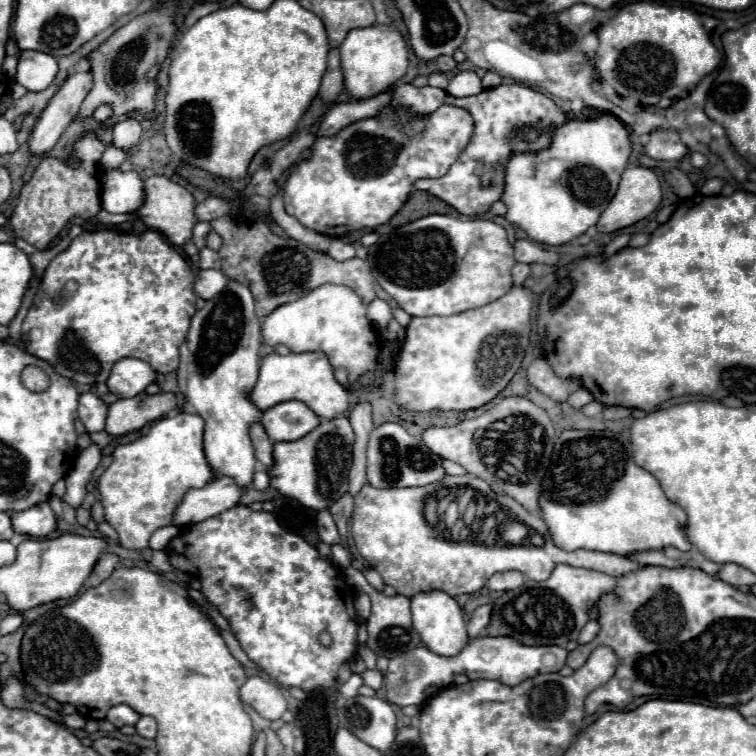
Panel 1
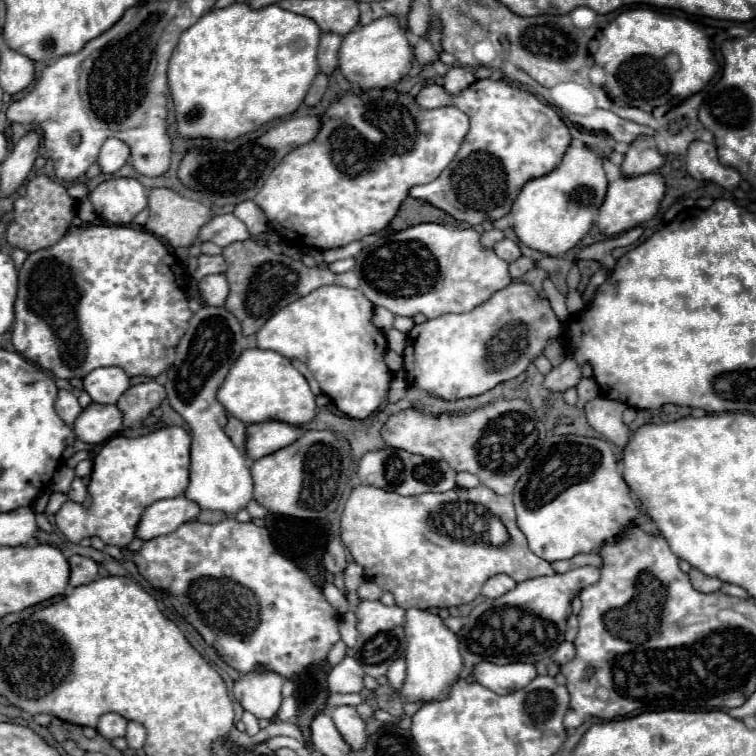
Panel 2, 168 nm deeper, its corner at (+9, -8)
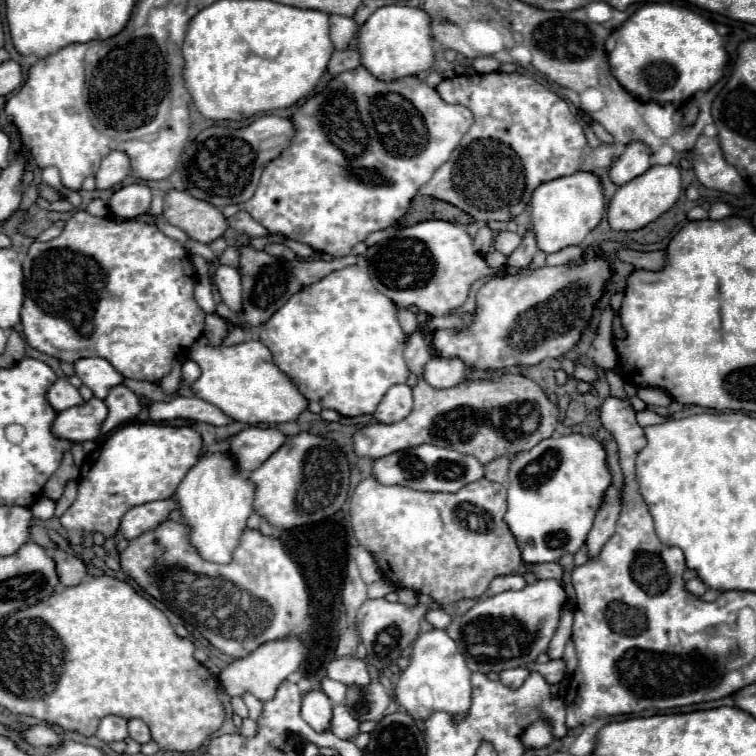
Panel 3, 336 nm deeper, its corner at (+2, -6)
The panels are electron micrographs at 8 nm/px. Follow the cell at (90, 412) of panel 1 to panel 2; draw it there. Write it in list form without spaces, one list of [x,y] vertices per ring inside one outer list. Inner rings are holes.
[[[59,389],[57,399],[55,399],[55,411],[57,411],[57,415],[59,415],[69,427],[73,427],[73,421],[77,419],[77,415],[79,415],[79,411],[81,411],[81,405],[79,405],[77,397],[75,397],[71,391]]]

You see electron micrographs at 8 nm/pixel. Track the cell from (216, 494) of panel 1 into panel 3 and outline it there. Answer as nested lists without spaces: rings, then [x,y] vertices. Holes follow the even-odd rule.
[[[164,499],[164,501],[152,501],[138,507],[132,507],[124,517],[120,525],[120,533],[126,539],[140,537],[142,533],[148,533],[150,529],[156,529],[162,521],[168,521],[170,513],[178,509],[178,501]]]

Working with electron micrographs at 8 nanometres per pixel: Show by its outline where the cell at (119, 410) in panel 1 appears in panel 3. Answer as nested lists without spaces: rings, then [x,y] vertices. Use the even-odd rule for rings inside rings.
[[[92,397],[90,401],[78,407],[70,407],[58,413],[52,431],[54,435],[70,439],[74,443],[94,441],[100,437],[100,429],[106,417],[108,417],[106,403],[102,399]]]

